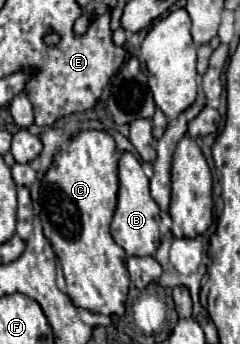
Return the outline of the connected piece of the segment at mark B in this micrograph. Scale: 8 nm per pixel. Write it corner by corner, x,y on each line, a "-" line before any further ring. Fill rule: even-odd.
128,151
122,153
120,157
118,175
120,175
120,191
118,191
118,207
112,221
112,237
126,251
126,255
138,255
138,257
154,255
160,245
160,235
158,235
160,209
158,203
150,197
148,177
144,175
138,159

